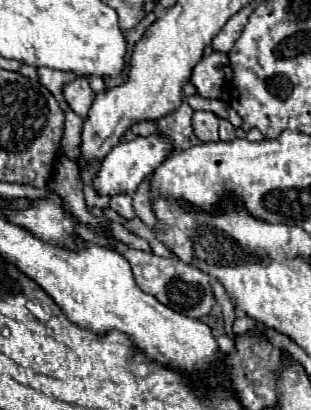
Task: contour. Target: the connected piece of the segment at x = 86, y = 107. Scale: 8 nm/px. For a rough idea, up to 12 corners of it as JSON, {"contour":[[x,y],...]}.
{"contour":[[86,79],[64,87],[64,97],[86,119],[96,95]]}

